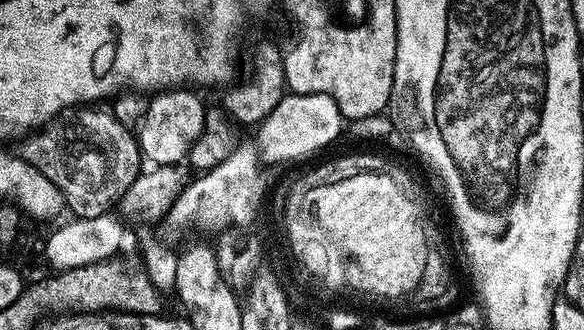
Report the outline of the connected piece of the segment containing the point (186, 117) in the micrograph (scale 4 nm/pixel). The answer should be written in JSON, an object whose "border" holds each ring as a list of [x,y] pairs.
{"border":[[[173,88],[171,91],[155,94],[146,111],[143,112],[137,132],[137,143],[143,158],[155,166],[175,166],[188,156],[194,141],[201,135],[205,125],[206,105],[193,90]]]}

